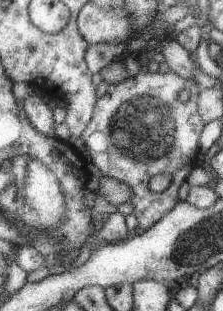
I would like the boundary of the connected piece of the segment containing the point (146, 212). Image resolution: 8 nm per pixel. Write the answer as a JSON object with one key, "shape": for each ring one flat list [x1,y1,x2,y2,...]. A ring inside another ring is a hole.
{"shape":[[171,70,167,73,141,73,139,72,135,77,126,79,121,83,115,85,108,85,106,93,99,97,99,99,95,102,95,109,93,117,91,121,87,124,85,131,82,133,82,138,87,144,87,149,90,151,90,157,87,161,90,161,97,167,100,171,102,171,105,177,110,177,120,181,121,183,125,183,131,188,132,197,130,199,133,205,133,214,137,217,138,225,141,226,141,229,149,229,151,226,155,225,166,213,169,213,173,207,175,207,179,202,178,192,181,185,187,181,187,177,191,169,200,166,200,158,199,158,199,138,203,128,205,127,205,121,201,115,199,115,198,109,198,95,200,94,199,88,196,86,196,81,189,81,189,79,183,79,183,77,179,77,175,72],[182,90,188,91,191,95,189,100,186,102,182,102,179,100,179,92],[164,173,169,173,172,176,172,181,169,187,167,187,163,192,158,193,151,191,149,189,149,182,155,175,160,175]]}

